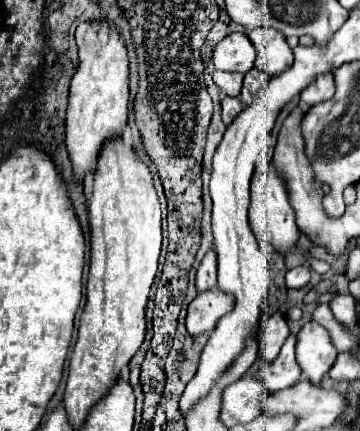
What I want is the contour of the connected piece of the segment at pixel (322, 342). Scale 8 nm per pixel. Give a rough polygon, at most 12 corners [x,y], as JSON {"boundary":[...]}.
{"boundary":[[310,321],[298,331],[296,359],[320,383],[338,355],[330,333]]}

